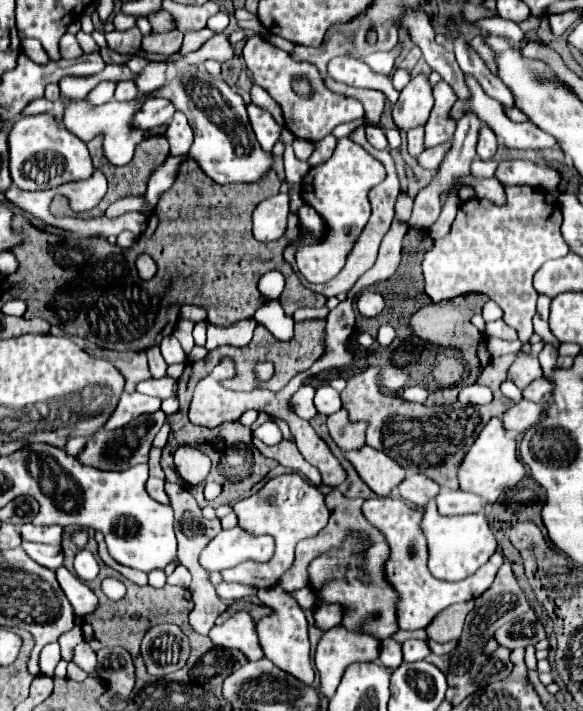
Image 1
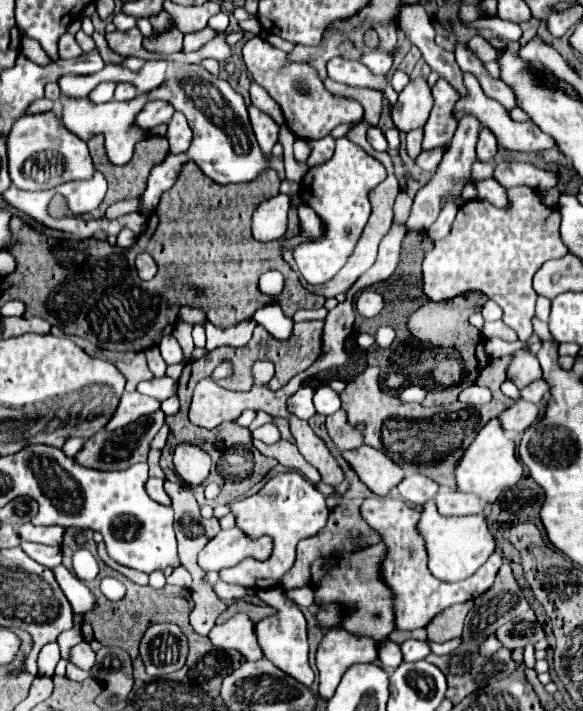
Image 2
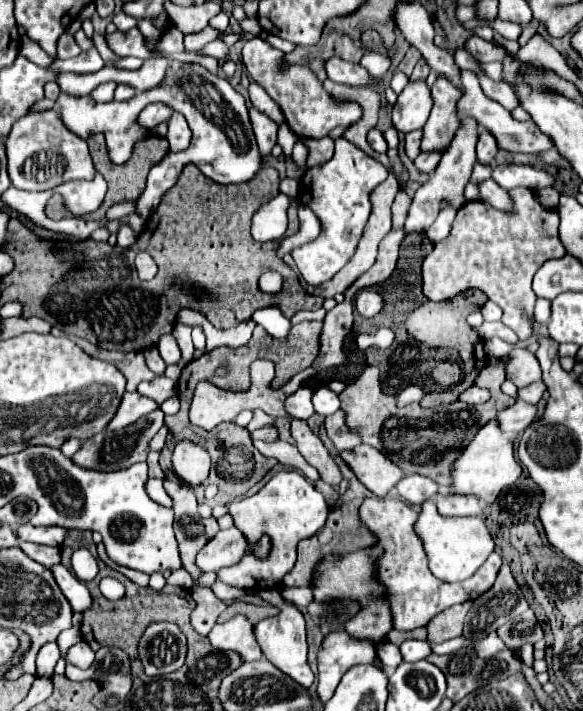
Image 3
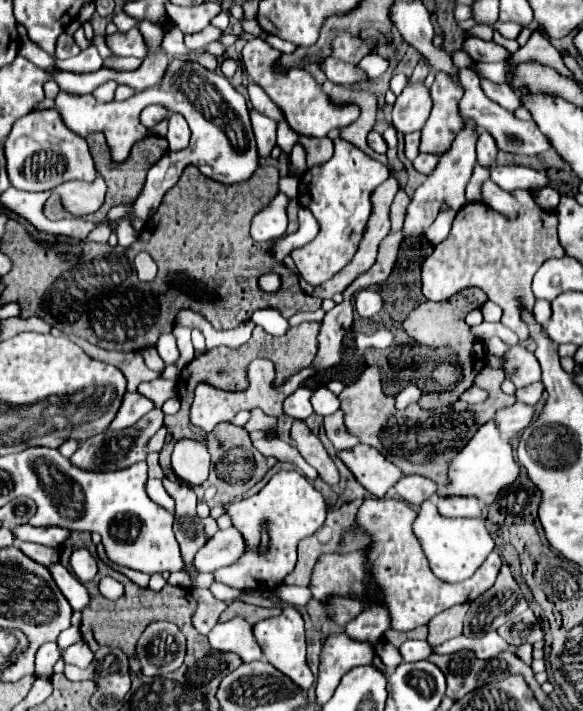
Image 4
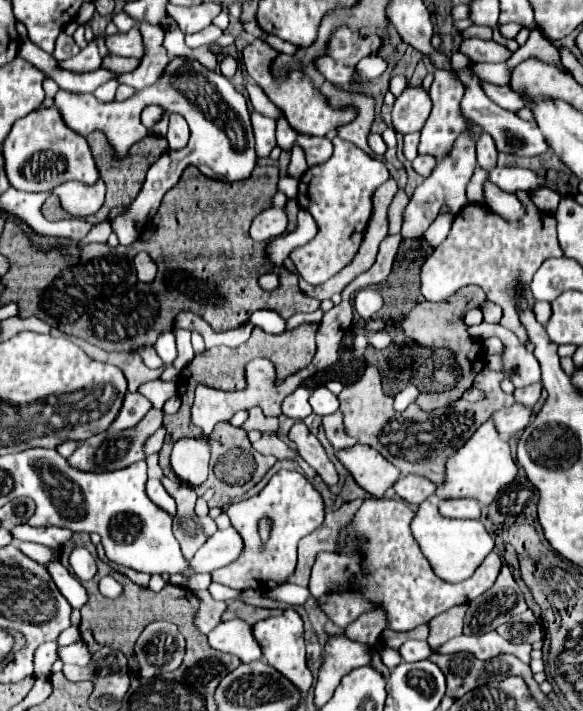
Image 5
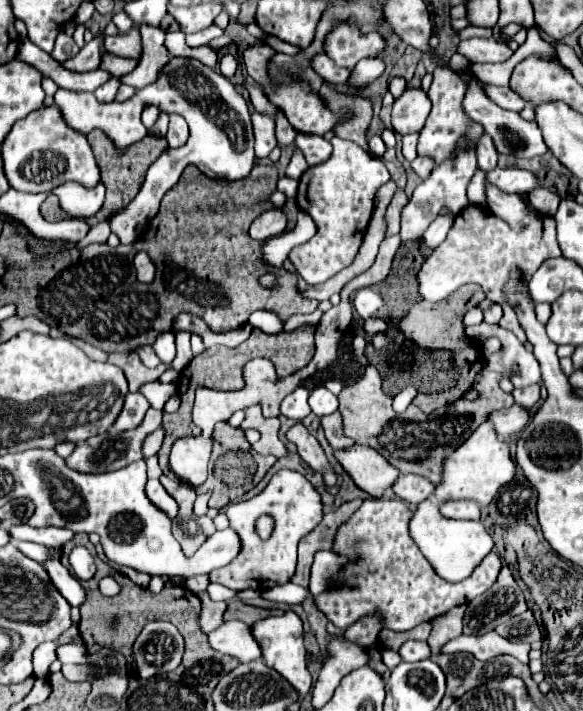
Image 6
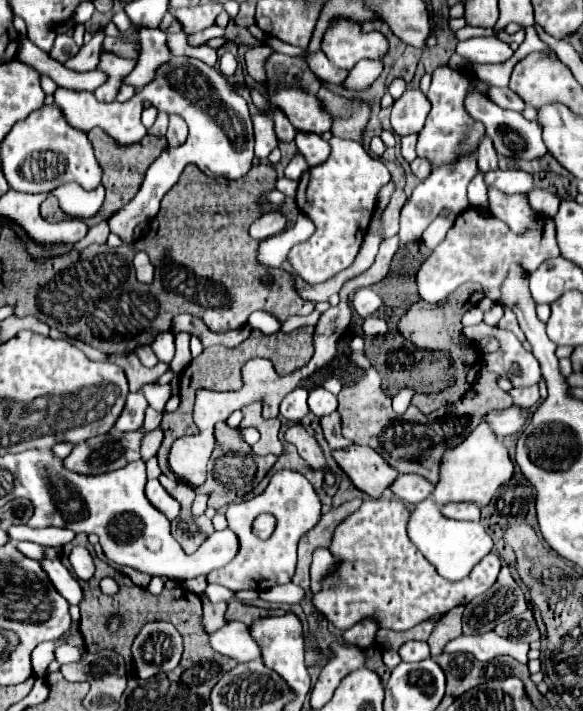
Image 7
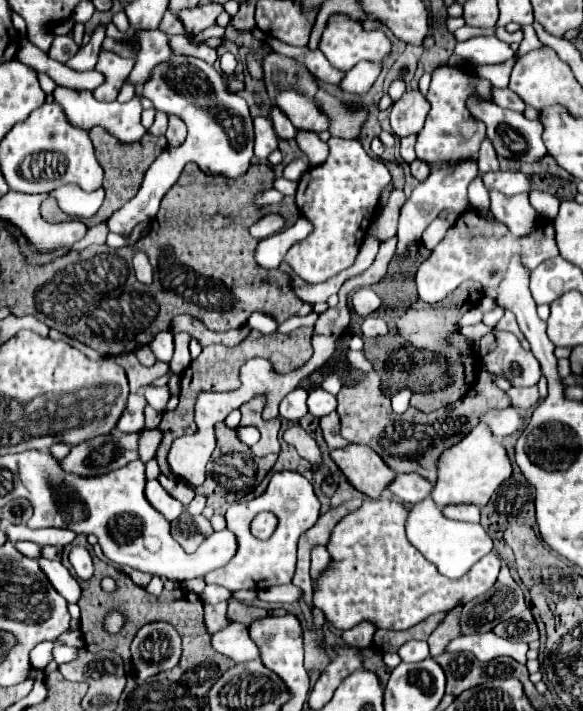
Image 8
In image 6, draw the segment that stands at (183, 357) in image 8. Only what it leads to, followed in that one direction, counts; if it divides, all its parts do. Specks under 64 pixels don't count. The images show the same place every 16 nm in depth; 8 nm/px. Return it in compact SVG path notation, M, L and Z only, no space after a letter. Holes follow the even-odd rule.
M176 332L176 358L172 360L172 368L176 372L182 372L192 360L192 350L190 350L190 334L188 332Z

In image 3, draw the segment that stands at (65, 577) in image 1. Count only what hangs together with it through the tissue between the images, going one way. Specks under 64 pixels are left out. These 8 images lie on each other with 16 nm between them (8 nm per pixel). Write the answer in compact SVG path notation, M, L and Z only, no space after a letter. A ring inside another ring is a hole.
M56 564L50 568L52 574L54 574L54 580L56 584L60 586L62 594L66 596L66 600L70 602L70 606L76 610L76 612L82 612L86 608L90 608L90 602L92 602L92 596L88 592L88 588L72 574L68 572L62 564Z

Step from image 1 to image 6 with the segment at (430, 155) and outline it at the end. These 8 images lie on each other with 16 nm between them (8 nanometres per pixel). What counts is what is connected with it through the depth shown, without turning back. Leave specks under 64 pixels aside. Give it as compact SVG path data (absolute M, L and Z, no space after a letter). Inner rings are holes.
M416 158L414 162L412 162L412 170L420 176L420 178L428 178L430 176L430 172L432 172L432 168L434 168L434 162L430 160L430 158Z

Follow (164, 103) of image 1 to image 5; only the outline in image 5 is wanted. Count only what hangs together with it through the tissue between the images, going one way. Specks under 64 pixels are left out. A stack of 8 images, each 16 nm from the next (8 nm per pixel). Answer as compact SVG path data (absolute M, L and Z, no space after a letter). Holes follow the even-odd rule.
M146 106L144 112L142 112L142 124L144 124L146 128L152 128L152 126L156 124L156 120L160 118L160 114L162 114L160 108L156 108L156 106Z

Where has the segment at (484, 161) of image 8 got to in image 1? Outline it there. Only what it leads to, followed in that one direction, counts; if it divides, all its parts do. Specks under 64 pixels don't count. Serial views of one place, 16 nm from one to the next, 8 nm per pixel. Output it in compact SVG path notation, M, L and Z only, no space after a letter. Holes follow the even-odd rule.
M488 126L480 128L480 138L478 138L478 158L480 160L492 160L496 154L496 136Z

